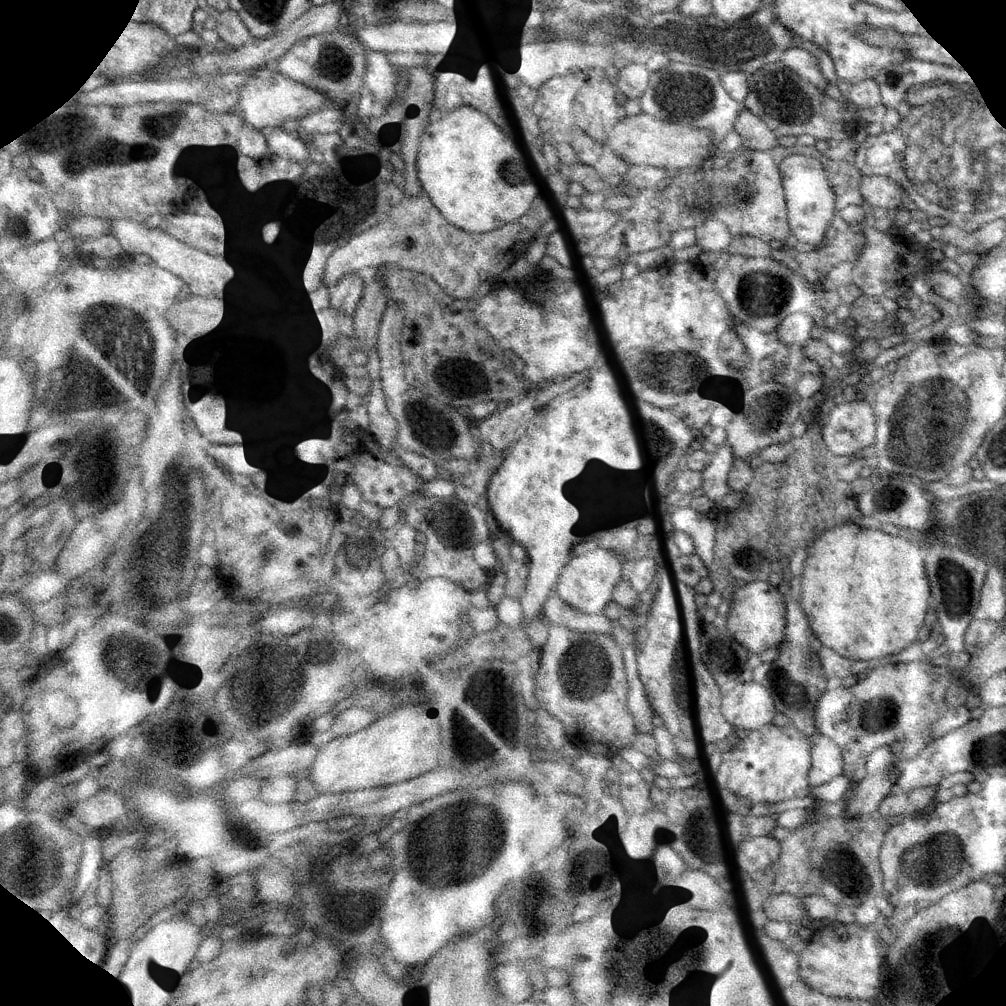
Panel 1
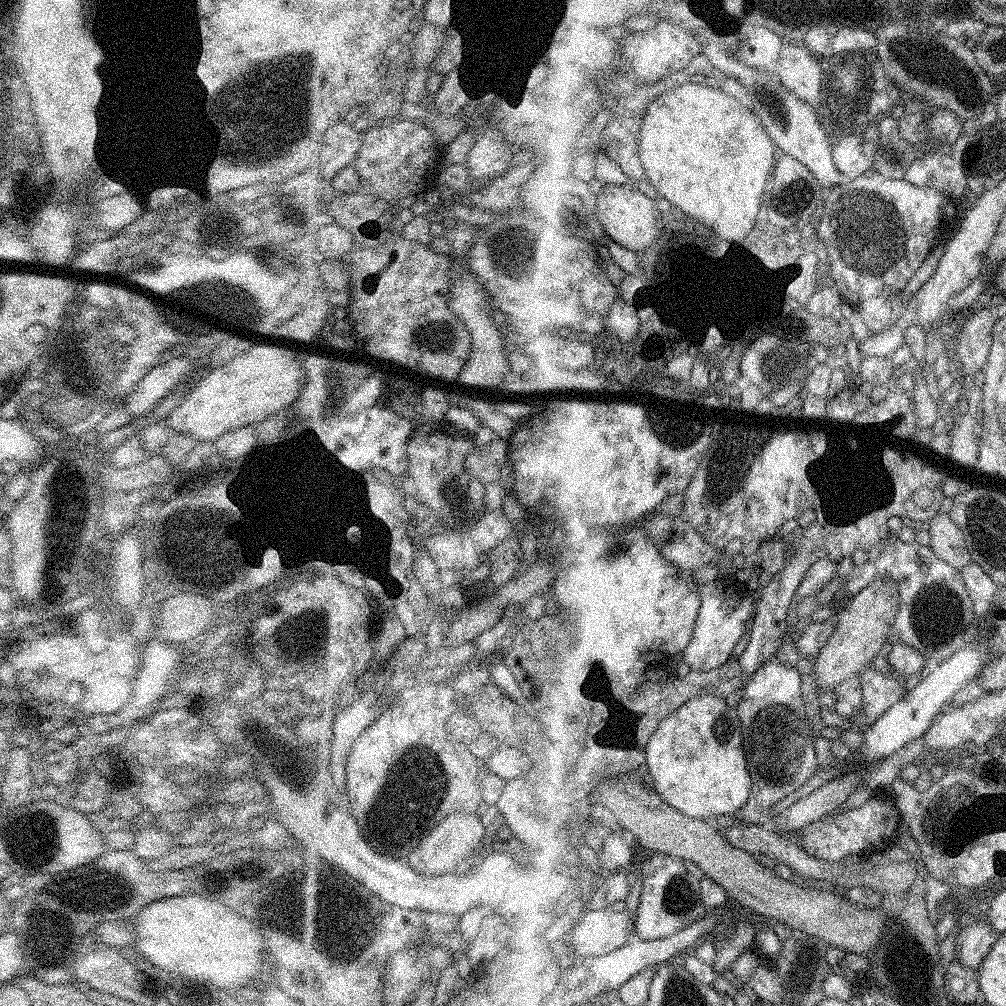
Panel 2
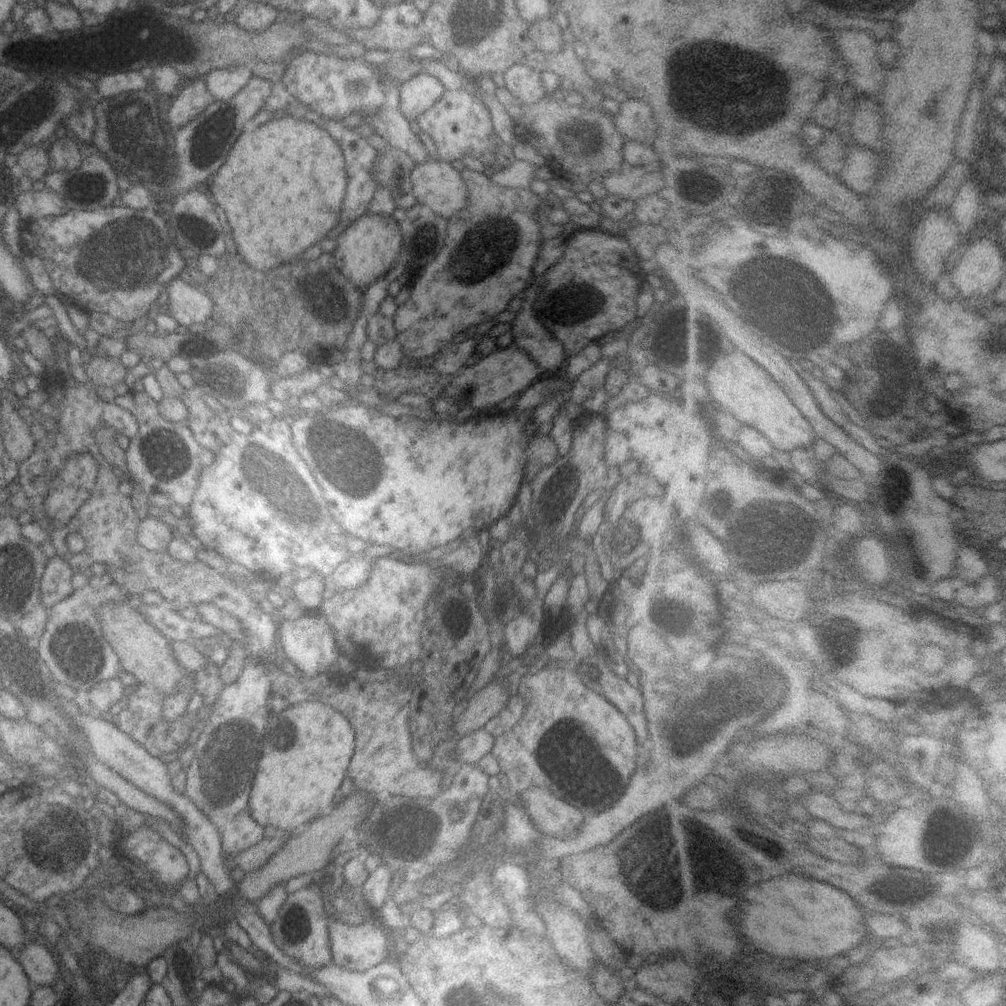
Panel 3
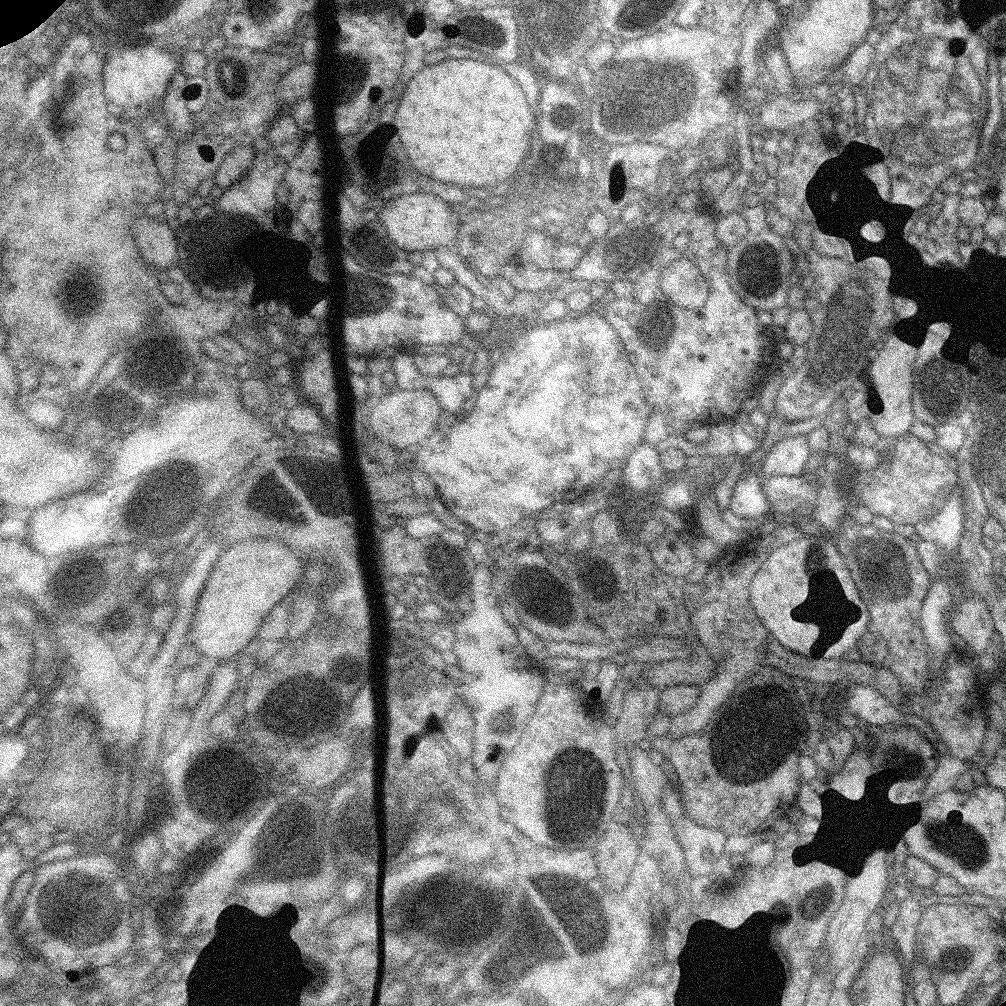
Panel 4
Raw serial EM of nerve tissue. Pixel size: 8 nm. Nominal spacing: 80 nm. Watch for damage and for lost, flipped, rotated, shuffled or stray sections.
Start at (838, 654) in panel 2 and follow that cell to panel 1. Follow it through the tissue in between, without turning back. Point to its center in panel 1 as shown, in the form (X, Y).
(640, 138)

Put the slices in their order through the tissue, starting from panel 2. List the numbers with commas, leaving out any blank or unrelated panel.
2, 3, 1, 4

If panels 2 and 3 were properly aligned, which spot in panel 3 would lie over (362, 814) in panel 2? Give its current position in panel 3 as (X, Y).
(620, 771)

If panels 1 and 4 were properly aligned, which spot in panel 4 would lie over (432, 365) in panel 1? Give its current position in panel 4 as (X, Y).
(610, 606)

